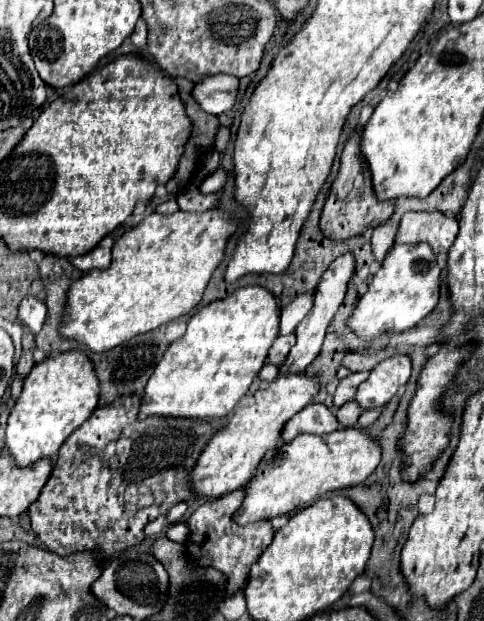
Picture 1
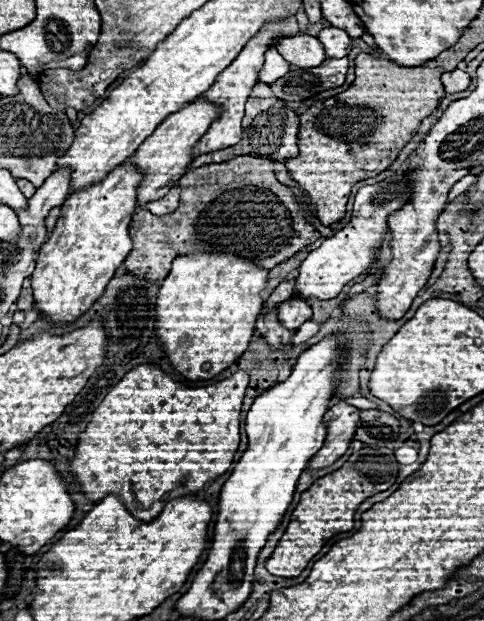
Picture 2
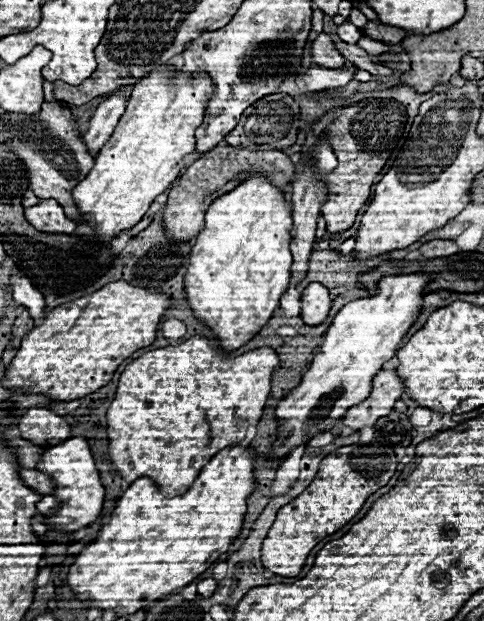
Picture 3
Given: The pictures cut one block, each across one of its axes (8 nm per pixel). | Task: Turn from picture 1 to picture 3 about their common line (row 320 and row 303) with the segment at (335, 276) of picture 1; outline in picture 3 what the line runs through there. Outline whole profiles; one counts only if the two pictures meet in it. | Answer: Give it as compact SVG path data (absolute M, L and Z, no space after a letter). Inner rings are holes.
M320 282L308 284L308 288L302 292L302 320L308 326L318 326L324 322L324 318L330 312L330 294L328 288Z

